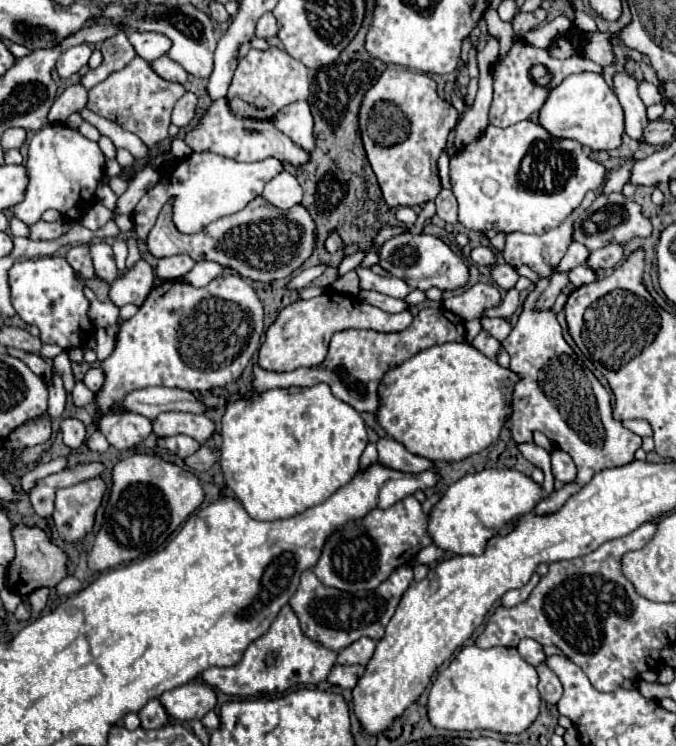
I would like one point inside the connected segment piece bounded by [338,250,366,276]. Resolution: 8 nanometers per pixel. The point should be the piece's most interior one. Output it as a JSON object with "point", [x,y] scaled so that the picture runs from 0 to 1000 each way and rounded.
{"point":[519,351]}

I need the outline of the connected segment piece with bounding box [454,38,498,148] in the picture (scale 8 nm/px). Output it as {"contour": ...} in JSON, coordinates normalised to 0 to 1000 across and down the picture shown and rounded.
{"contour":[[[728,51],[707,72],[707,126],[698,145],[689,150],[686,161],[675,174],[672,182],[675,198],[683,198],[692,190],[704,188],[722,169],[722,142],[728,137],[728,83],[734,83],[734,78],[737,78],[737,54]]]}

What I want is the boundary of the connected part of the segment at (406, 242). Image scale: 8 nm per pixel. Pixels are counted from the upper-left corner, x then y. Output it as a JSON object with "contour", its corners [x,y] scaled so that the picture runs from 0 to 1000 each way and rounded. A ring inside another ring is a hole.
{"contour":[[[592,314],[580,322],[574,322],[565,335],[562,335],[562,357],[586,370],[601,375],[601,381],[607,386],[618,386],[618,389],[633,389],[639,383],[657,389],[675,389],[683,386],[692,378],[692,357],[683,351],[683,346],[678,340],[672,340],[651,319],[645,316],[633,316],[633,314]]]}

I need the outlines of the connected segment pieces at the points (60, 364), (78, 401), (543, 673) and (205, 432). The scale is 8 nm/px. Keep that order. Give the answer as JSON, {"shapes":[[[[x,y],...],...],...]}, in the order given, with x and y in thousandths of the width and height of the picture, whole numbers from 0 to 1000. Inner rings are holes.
{"shapes":[[[[92,469],[83,480],[77,480],[77,501],[86,501],[86,504],[95,509],[98,525],[107,523],[107,517],[109,517],[109,504],[107,504],[104,480],[101,480],[101,472],[98,472],[98,469]]],[[[114,512],[105,525],[108,540],[114,546],[121,546],[136,538],[136,525],[123,512]]],[[[799,887],[793,893],[793,901],[796,901],[796,928],[799,933],[811,941],[811,944],[822,944],[828,938],[828,930],[831,930],[831,917],[825,912],[825,906],[805,890]]],[[[246,552],[234,560],[228,560],[225,571],[228,571],[228,579],[240,587],[275,582],[296,595],[305,595],[320,579],[320,571],[308,558],[293,560],[290,555],[272,555],[272,552]]]]}

